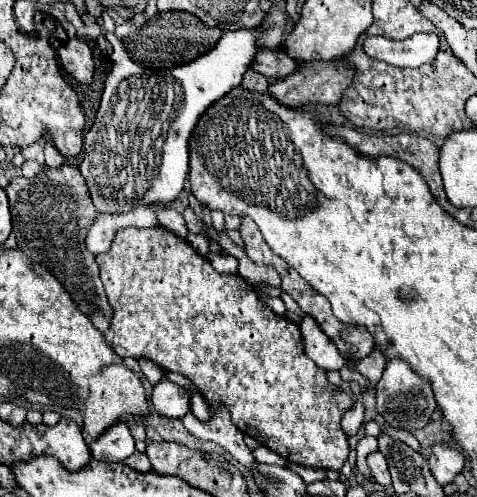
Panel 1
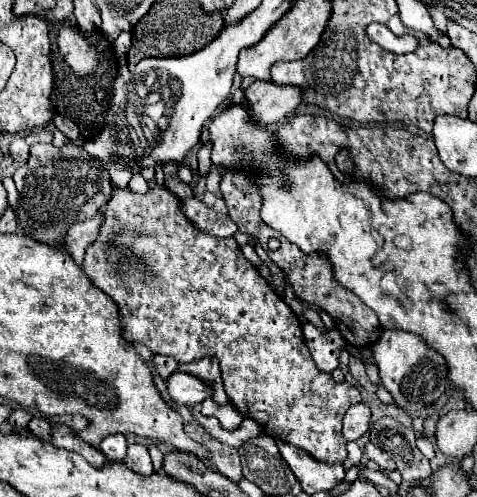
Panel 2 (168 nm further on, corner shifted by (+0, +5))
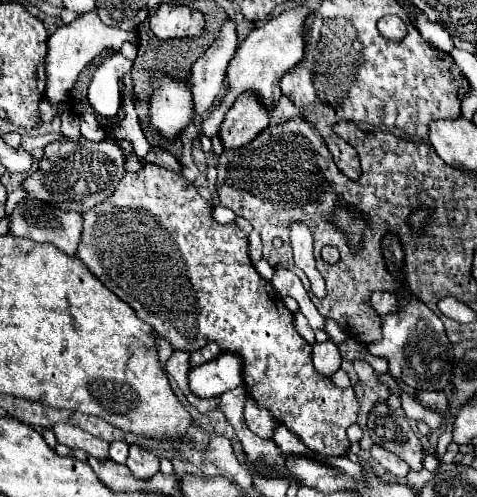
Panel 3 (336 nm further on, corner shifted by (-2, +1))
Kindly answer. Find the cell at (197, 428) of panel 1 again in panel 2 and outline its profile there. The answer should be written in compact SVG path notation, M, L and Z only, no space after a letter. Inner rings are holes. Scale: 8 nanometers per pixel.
M203 357L201 361L191 361L191 363L179 363L179 371L185 371L189 375L195 375L197 379L205 381L205 385L209 385L213 389L213 401L217 405L227 405L227 393L223 389L223 379L221 379L221 369L219 369L219 361L211 359L211 357Z

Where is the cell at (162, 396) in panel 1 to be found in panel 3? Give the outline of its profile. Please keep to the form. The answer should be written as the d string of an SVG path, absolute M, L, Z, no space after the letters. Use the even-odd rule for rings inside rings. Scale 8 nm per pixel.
M221 353L219 359L203 363L189 373L189 387L197 397L217 397L243 383L243 361L233 353Z

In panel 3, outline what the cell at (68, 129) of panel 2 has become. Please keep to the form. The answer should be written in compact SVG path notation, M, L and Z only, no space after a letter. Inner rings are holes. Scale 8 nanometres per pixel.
M61 137L45 147L45 155L39 161L39 169L23 181L23 189L29 195L45 203L51 203L59 209L85 213L99 201L105 201L115 191L125 173L123 163L125 155L121 147L109 139L95 143L85 137L81 139Z

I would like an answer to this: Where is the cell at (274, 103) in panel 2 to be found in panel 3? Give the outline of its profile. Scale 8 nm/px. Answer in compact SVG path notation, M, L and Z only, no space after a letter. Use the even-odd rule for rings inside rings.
M247 91L243 93L235 105L227 111L221 129L219 139L225 149L239 149L269 125L271 113L261 105L259 99L255 99L255 93Z

